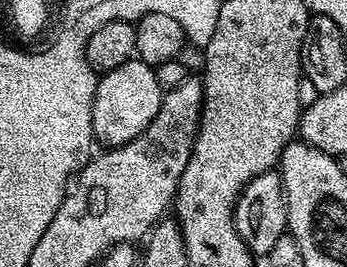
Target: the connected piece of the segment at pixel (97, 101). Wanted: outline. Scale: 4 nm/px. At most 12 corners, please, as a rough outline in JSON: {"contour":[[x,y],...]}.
{"contour":[[141,58],[101,75],[92,104],[103,147],[136,140],[162,85]]}

